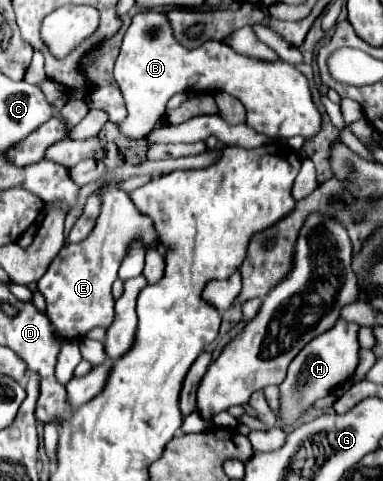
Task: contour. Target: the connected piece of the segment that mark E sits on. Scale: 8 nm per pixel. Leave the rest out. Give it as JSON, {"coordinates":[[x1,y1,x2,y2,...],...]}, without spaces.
{"coordinates":[[109,186,91,234,83,242,61,248,45,276,37,282,37,288,47,302,47,316,63,338,79,340,95,326,107,328,111,324,115,306,115,300,111,300,111,286,117,280,117,270,135,240,139,240,145,250,159,250,157,230,151,218,135,208,127,192]]}

